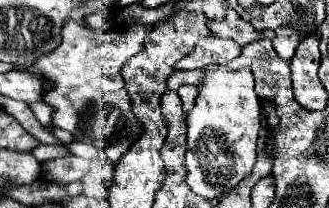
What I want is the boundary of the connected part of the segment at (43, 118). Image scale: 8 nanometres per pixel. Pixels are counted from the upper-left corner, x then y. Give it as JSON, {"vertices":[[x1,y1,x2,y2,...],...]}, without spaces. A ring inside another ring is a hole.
{"vertices":[[29,103,29,109,33,111,33,115,35,115,35,119,45,127,45,129,49,129,51,127,51,107,49,105,45,105,45,103]]}

